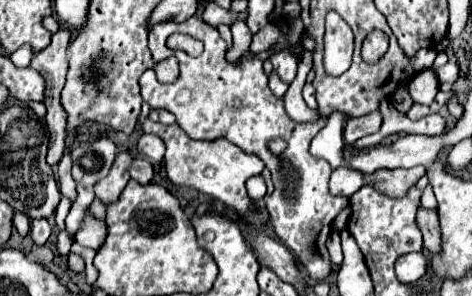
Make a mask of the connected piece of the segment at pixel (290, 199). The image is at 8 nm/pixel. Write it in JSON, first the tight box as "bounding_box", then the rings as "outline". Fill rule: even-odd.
{"bounding_box":[140,16,348,280],"outline":[[[198,16],[188,18],[186,22],[158,22],[150,30],[148,48],[154,56],[154,62],[160,62],[168,56],[176,56],[180,64],[180,76],[172,84],[162,84],[156,78],[154,70],[146,70],[140,76],[140,94],[152,108],[164,108],[176,116],[180,128],[196,140],[216,140],[228,138],[242,150],[252,150],[270,170],[274,192],[266,194],[266,206],[270,212],[270,224],[276,230],[280,242],[294,252],[294,256],[304,264],[312,280],[324,280],[330,274],[330,258],[326,252],[326,238],[330,234],[332,222],[342,208],[348,206],[348,198],[332,196],[328,190],[330,164],[322,158],[314,158],[308,152],[310,140],[326,126],[328,118],[320,116],[314,122],[298,124],[286,110],[284,100],[276,98],[268,88],[268,76],[262,70],[262,60],[254,52],[246,52],[240,60],[228,62],[226,50],[228,44],[222,40],[218,28],[208,26]],[[174,32],[190,34],[204,42],[204,52],[198,58],[190,58],[182,50],[168,50],[166,38]],[[274,138],[284,138],[288,148],[284,154],[274,156],[268,148],[268,142]]]}

